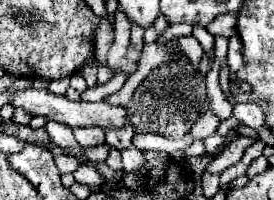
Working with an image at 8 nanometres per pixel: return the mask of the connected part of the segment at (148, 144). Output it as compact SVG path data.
M136 133L133 138L133 143L139 150L165 151L168 154L171 154L171 157L173 158L174 152L184 151L194 141L195 140L193 140L193 137L189 133L186 133L186 136L179 140L169 140L160 135L155 135L152 133Z

